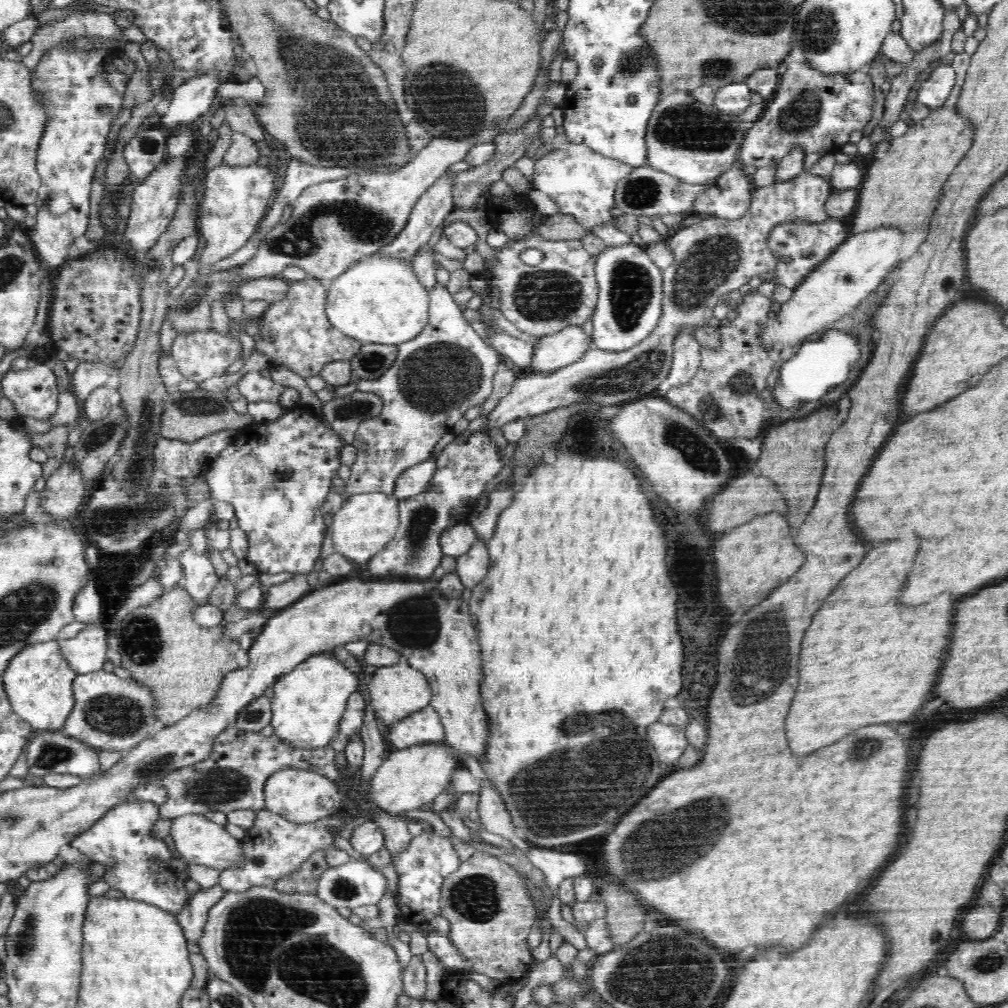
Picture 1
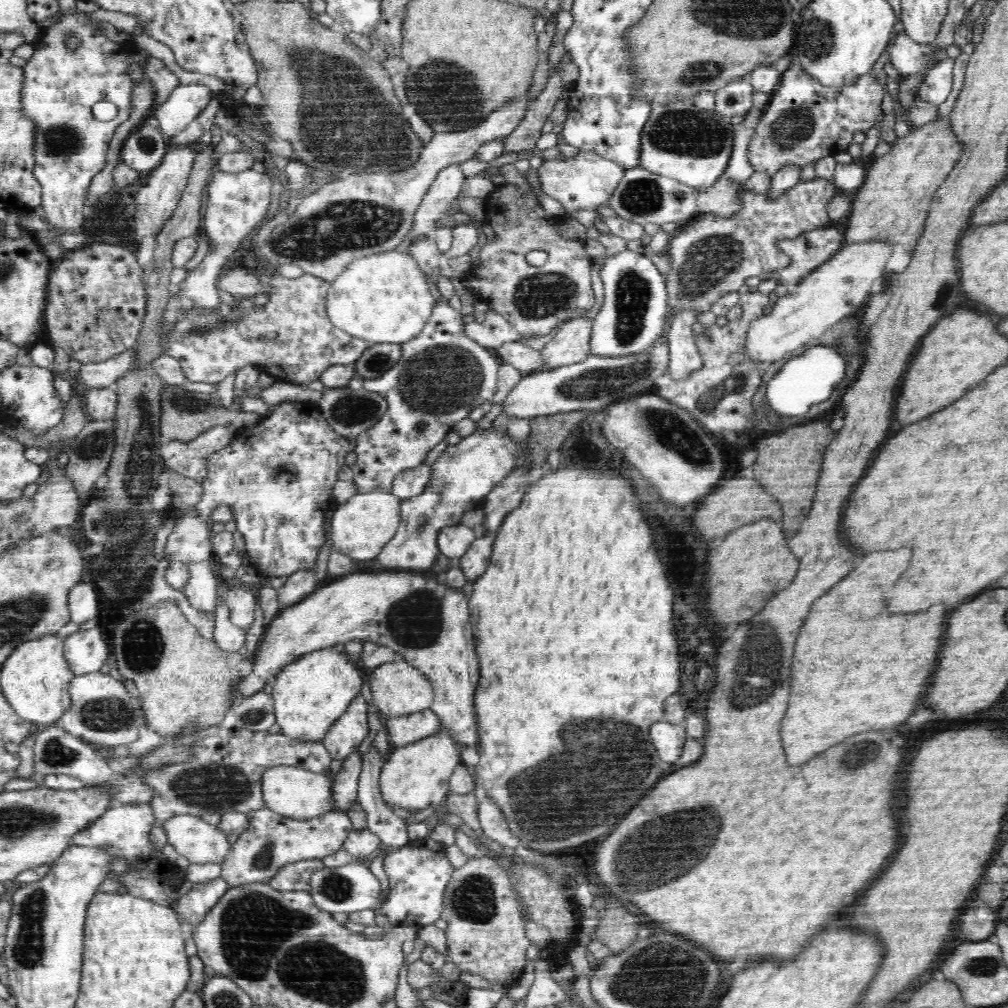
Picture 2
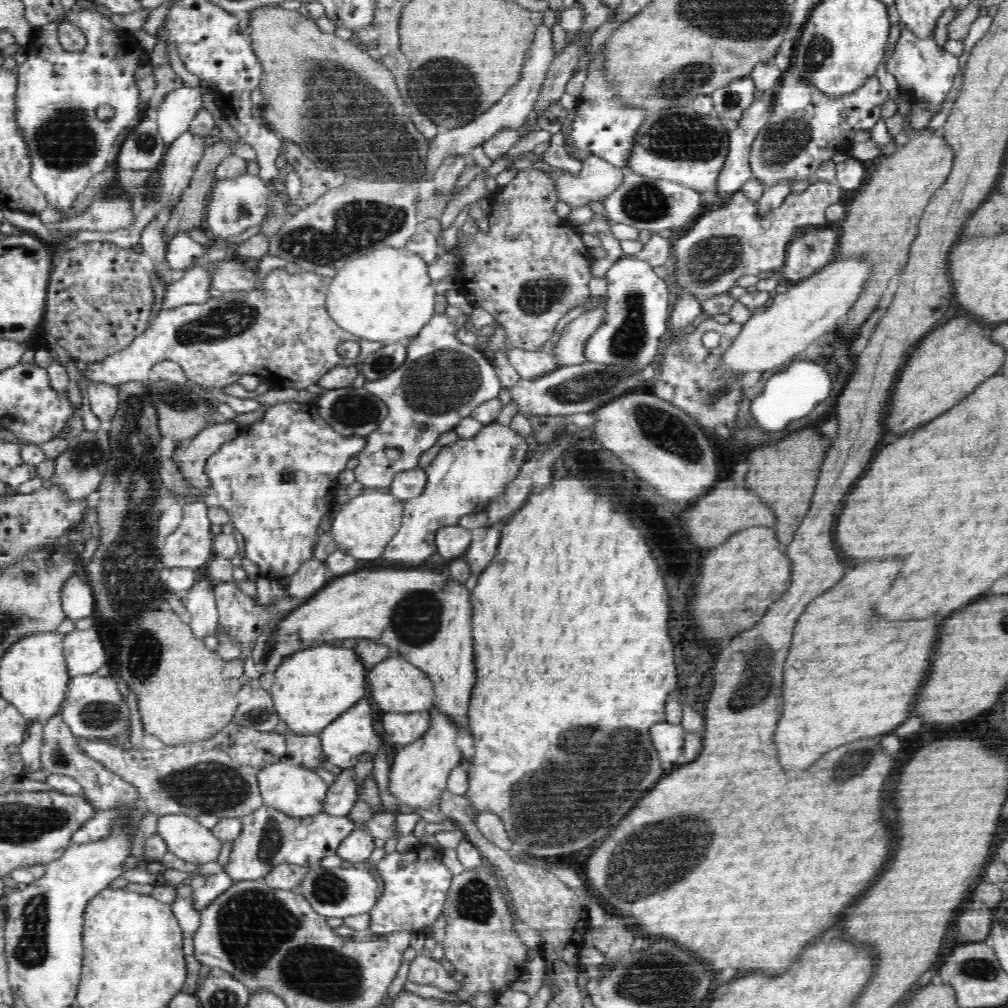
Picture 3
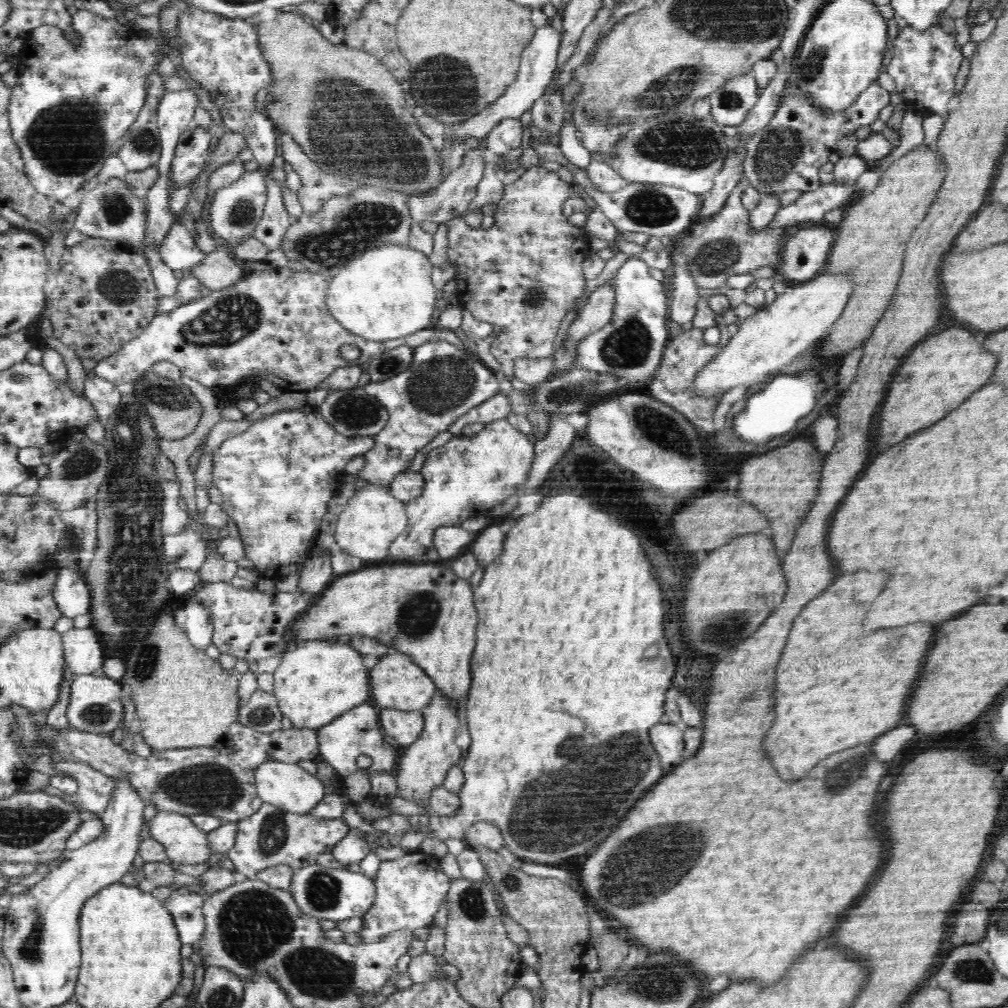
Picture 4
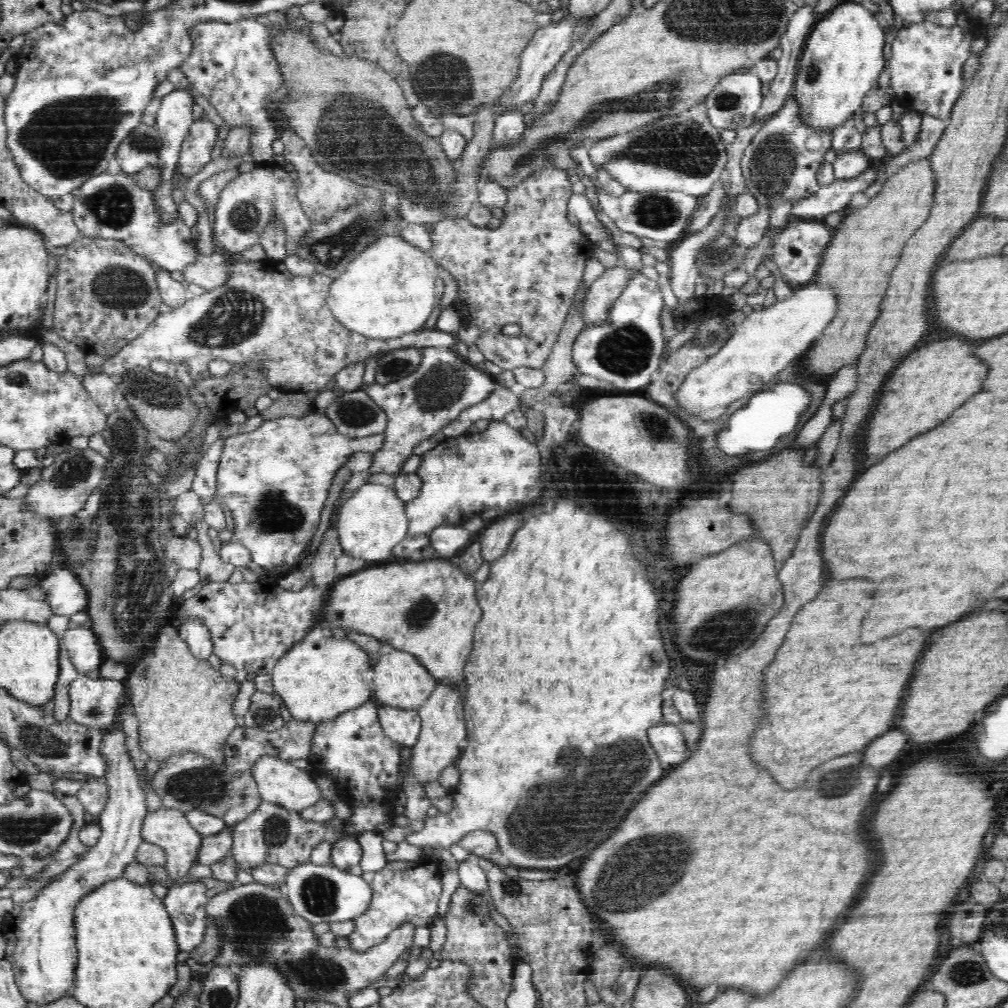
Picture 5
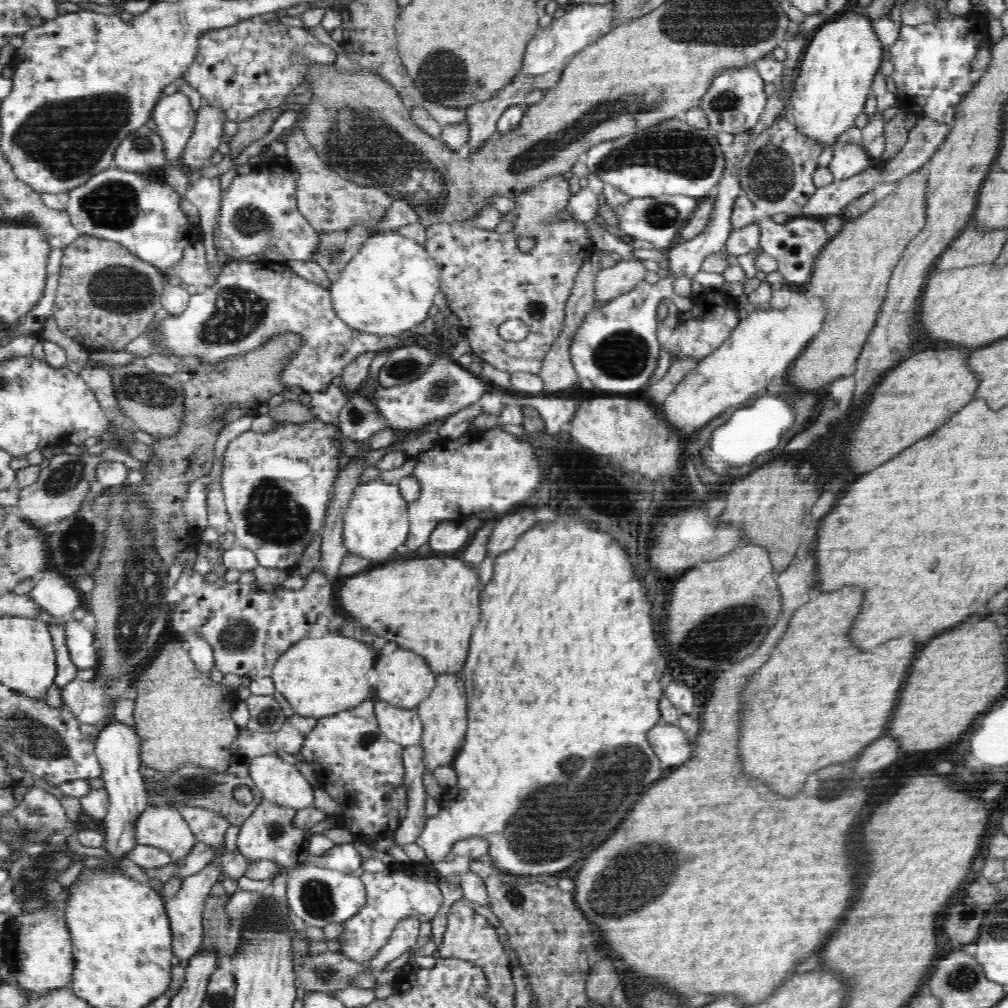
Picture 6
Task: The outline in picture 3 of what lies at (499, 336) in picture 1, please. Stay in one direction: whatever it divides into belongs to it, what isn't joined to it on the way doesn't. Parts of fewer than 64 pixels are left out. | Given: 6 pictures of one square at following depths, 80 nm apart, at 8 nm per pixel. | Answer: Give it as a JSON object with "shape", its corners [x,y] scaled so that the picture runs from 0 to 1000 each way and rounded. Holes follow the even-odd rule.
{"shape":[[[509,346],[503,350],[506,363],[510,365],[518,375],[534,375],[550,366],[554,361],[553,354],[547,349],[528,349],[519,346]]]}

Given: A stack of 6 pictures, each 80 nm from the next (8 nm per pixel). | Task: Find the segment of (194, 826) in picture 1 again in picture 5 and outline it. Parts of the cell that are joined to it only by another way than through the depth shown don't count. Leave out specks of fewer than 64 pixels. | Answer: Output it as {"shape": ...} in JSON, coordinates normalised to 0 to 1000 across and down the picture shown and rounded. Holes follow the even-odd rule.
{"shape":[[[160,801],[155,806],[147,806],[141,817],[140,829],[142,834],[159,839],[165,846],[164,862],[169,873],[177,873],[187,867],[188,860],[196,854],[196,847],[200,839],[200,828],[188,818],[184,808]]]}

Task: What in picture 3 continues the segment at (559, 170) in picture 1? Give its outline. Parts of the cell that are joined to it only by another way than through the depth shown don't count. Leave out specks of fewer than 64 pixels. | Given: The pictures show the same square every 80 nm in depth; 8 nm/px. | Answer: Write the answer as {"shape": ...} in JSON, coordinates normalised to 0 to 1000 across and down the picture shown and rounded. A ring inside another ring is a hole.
{"shape":[[[585,154],[577,159],[575,171],[572,173],[560,170],[544,171],[543,175],[549,181],[554,198],[562,200],[567,207],[585,200],[597,200],[615,186],[621,172],[619,167],[609,165],[593,154]]]}

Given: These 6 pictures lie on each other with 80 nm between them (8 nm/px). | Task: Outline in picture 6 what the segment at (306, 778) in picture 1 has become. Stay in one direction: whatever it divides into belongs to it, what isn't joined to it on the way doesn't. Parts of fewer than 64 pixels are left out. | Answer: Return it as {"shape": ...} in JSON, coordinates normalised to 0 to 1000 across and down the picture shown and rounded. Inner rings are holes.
{"shape":[[[275,748],[255,750],[247,759],[247,768],[254,783],[263,794],[294,804],[312,799],[311,780],[300,770],[293,759],[282,756]]]}

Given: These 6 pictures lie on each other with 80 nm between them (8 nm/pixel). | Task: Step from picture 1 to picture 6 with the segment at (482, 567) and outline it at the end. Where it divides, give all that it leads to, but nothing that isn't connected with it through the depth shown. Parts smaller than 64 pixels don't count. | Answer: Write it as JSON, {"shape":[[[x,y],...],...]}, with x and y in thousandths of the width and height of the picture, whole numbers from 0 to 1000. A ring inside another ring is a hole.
{"shape":[[[518,506],[518,508],[496,511],[492,522],[484,536],[484,552],[492,554],[496,549],[508,546],[512,536],[527,524],[526,517],[534,513],[534,506]]]}

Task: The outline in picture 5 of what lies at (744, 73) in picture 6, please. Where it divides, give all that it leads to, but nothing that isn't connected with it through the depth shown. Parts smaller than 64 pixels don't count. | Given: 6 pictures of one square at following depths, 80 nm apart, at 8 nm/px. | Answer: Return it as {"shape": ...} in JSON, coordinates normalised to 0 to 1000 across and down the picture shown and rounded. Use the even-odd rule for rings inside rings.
{"shape":[[[747,69],[724,72],[723,75],[712,80],[708,90],[697,97],[706,125],[715,129],[728,130],[744,125],[756,103],[756,84],[754,76]]]}

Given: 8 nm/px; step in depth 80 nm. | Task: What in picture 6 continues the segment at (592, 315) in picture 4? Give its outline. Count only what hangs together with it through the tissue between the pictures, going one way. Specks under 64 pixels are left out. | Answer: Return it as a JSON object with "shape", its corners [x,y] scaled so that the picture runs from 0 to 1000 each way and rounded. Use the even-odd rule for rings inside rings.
{"shape":[[[615,257],[609,264],[598,266],[591,274],[591,299],[590,306],[597,306],[603,298],[609,298],[631,285],[636,279],[639,279],[643,272],[643,267],[639,265],[635,257]]]}

